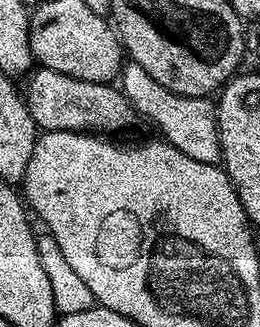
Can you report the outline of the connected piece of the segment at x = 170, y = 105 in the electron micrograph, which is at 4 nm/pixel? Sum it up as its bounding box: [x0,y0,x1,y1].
[118,60,221,165]

